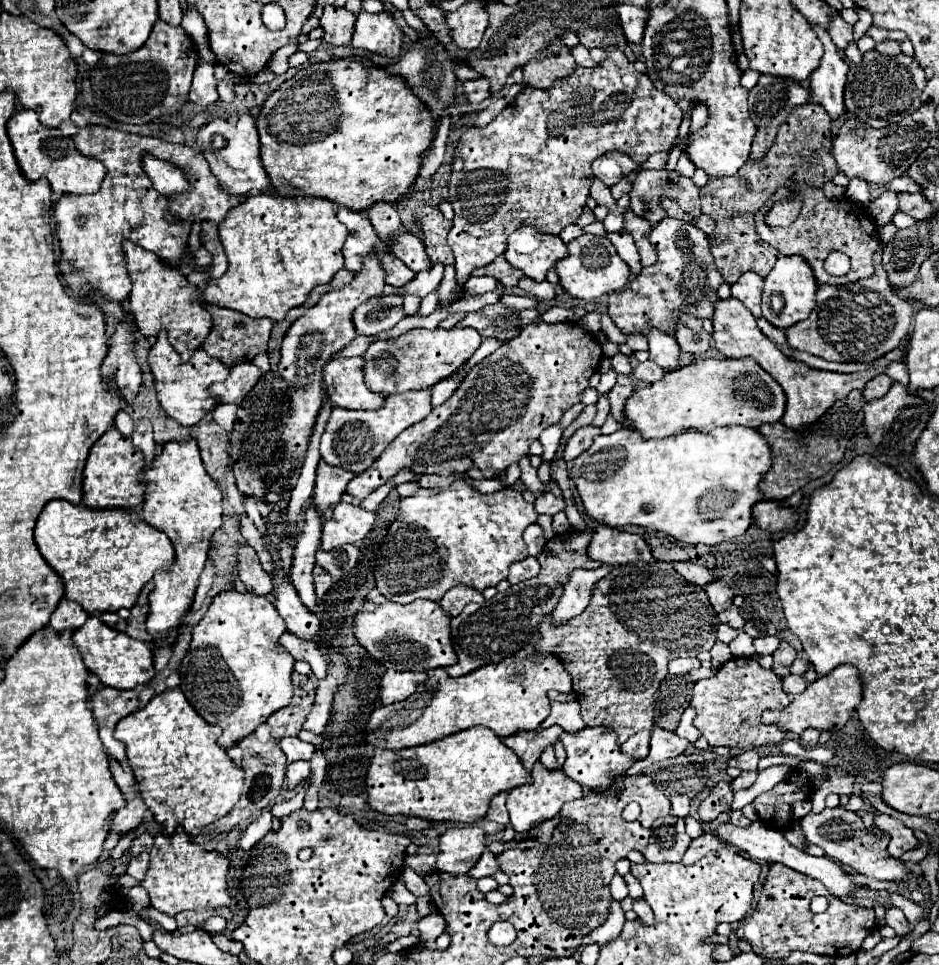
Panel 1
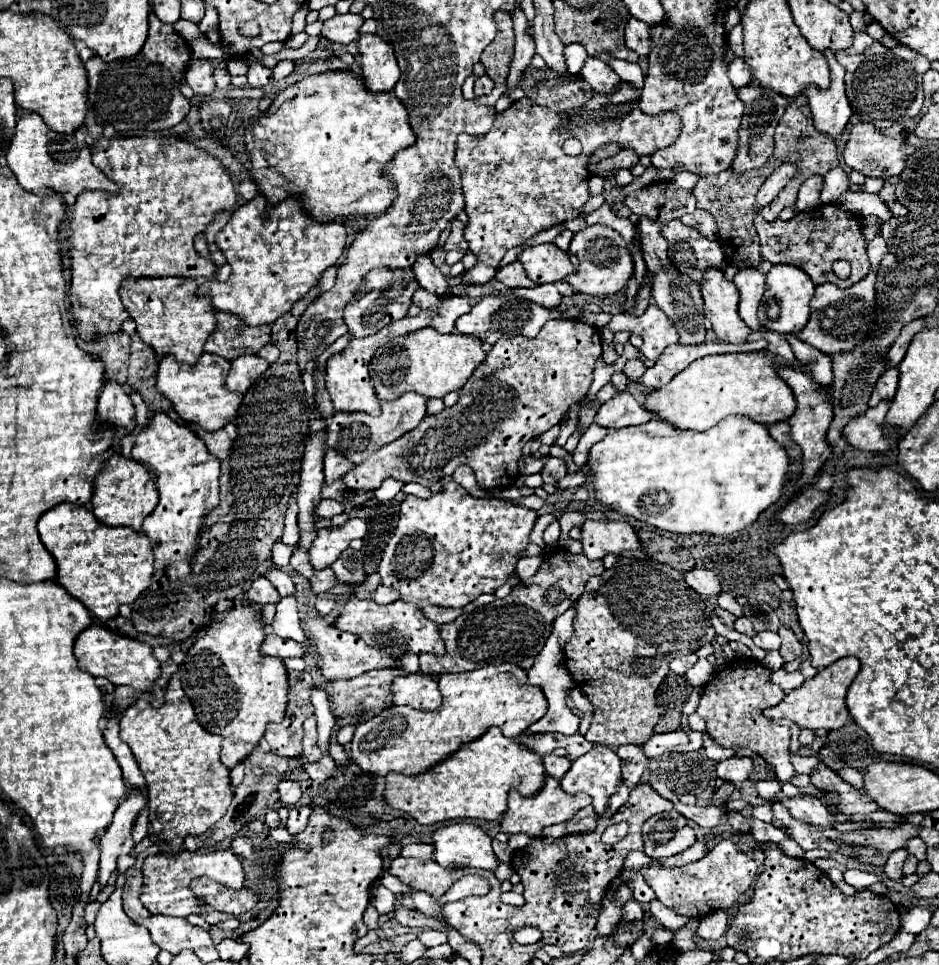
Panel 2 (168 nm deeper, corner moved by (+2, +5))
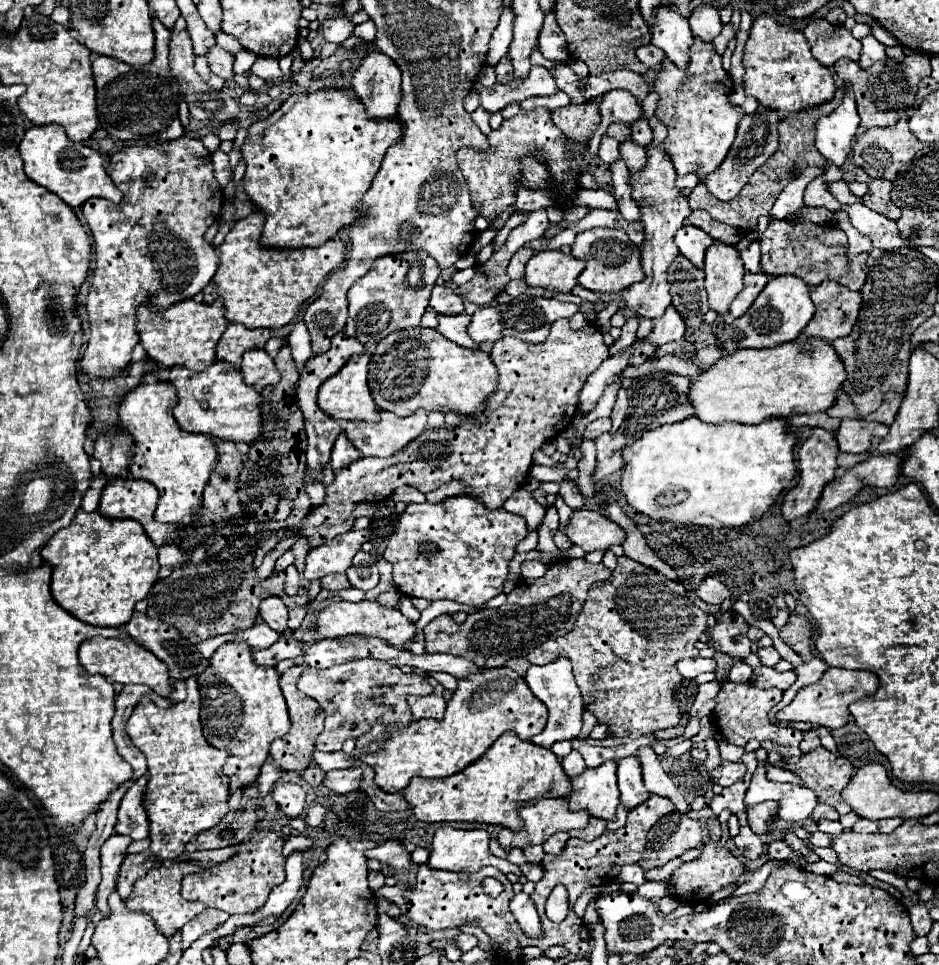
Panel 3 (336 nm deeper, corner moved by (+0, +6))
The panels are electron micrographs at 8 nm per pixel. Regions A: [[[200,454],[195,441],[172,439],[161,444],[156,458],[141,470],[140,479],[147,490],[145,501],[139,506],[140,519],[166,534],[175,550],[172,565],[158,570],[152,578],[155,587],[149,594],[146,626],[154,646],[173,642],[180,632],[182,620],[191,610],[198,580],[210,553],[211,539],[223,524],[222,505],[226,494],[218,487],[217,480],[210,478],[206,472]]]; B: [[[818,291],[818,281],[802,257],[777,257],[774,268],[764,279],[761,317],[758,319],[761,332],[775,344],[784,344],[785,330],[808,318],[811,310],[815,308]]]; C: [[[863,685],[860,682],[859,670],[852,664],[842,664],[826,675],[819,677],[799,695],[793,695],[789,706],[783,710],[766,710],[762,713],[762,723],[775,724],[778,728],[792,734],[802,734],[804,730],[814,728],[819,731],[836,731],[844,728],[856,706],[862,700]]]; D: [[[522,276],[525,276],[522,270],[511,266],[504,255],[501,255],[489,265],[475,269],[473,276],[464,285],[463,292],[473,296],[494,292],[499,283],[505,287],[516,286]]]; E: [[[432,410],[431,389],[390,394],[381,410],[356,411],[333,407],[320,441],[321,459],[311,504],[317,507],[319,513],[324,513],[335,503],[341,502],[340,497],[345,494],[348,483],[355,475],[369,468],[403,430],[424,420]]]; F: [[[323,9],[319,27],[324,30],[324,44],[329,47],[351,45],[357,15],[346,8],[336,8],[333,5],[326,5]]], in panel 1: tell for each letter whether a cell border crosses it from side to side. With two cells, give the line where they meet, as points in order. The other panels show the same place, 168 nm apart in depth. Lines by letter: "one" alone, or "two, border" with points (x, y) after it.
A: one
B: two, border (761, 317), (772, 326), (784, 331)
C: one
D: two, border (473, 275), (490, 275), (500, 282)
E: two, border (321, 459), (332, 465), (348, 469), (355, 474)
F: one

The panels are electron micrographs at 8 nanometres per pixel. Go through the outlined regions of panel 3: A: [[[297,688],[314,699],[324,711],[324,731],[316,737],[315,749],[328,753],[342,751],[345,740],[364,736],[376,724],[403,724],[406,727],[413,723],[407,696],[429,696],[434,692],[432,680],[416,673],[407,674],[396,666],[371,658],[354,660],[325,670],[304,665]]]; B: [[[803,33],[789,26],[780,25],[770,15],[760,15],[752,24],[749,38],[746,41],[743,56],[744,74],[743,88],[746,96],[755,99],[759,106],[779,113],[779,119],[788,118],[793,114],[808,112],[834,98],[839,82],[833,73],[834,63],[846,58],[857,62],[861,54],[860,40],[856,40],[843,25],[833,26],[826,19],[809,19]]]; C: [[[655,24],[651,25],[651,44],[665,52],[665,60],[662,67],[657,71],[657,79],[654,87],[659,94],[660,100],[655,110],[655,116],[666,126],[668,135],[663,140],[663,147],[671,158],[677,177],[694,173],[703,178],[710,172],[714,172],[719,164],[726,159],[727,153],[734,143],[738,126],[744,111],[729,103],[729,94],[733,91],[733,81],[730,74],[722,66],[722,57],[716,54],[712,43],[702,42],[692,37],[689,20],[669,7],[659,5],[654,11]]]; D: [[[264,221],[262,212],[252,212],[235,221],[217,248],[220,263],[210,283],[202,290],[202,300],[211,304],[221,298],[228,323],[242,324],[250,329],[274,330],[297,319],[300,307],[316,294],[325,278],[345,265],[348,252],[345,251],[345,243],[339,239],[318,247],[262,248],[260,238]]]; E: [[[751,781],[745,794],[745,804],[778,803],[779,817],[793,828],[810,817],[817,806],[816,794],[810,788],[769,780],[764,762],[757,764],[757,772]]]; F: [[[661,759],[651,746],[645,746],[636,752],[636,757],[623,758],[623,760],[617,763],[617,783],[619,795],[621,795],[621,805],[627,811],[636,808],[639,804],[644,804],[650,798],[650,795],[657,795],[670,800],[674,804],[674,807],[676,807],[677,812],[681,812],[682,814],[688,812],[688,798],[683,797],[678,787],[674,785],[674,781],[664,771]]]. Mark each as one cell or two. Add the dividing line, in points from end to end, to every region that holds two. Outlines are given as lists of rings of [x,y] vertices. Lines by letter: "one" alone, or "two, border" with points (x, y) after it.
A: one
B: two, border (803, 32), (810, 52), (823, 65), (831, 68)
C: two, border (694, 39), (688, 50), (689, 64), (686, 68), (678, 67), (667, 58), (665, 59)
D: one
E: one
F: two, border (634, 757), (637, 759), (641, 769), (642, 782), (645, 789), (650, 794)

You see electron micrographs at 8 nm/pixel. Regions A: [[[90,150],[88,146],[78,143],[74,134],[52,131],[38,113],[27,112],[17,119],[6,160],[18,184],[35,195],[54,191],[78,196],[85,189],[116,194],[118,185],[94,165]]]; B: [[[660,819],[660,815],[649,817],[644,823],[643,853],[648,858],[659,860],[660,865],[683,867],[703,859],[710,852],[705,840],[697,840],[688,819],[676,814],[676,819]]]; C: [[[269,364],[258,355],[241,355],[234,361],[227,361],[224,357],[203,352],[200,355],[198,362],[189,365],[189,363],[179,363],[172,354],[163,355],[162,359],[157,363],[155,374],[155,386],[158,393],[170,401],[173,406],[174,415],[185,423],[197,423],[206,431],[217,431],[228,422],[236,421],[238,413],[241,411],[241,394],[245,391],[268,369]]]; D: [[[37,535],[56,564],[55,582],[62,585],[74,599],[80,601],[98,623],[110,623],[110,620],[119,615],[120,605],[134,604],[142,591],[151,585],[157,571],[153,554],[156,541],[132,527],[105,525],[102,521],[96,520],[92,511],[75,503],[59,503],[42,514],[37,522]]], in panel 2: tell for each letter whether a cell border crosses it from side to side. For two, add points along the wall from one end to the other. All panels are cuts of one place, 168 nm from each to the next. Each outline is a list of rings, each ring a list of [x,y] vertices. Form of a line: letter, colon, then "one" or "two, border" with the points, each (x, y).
A: one
B: two, border (696, 841), (681, 852), (658, 859)
C: two, border (231, 361), (224, 385), (229, 390), (240, 394)
D: one

